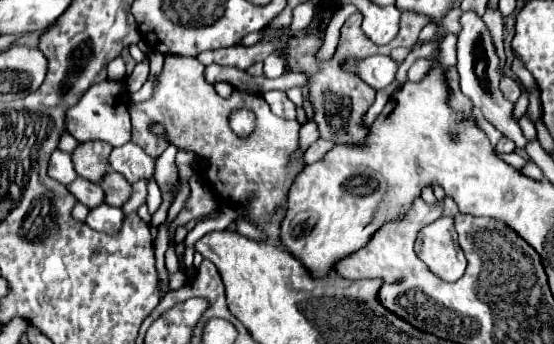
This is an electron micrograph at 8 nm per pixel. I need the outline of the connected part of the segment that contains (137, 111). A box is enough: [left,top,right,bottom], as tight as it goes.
[128,56,302,239]

